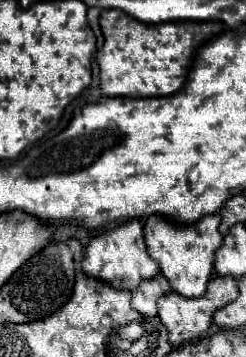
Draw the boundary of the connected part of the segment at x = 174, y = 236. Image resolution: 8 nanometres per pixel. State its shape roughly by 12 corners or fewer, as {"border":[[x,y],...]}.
{"border":[[150,215],[148,255],[172,291],[200,297],[212,275],[220,215],[168,223]]}

